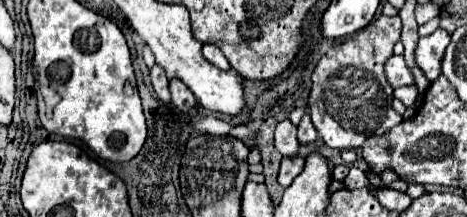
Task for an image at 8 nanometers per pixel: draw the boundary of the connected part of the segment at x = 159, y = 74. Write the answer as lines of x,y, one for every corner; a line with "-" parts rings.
155,63
151,69
149,69
149,77
151,77
151,85
153,85
153,91
157,93
157,97
163,101
163,103
169,103
171,101
171,95
169,95
169,79
165,75
165,71

